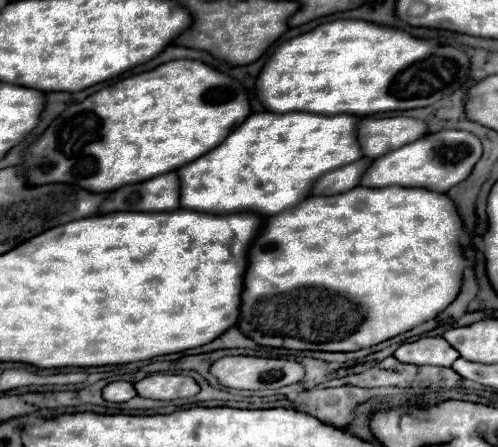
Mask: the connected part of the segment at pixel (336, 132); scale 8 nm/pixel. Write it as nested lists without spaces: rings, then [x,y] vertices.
[[[254,112],[248,120],[212,152],[200,156],[192,164],[180,168],[180,206],[198,212],[228,214],[228,212],[256,212],[260,216],[274,216],[298,202],[306,200],[316,180],[344,164],[352,164],[362,158],[362,146],[358,142],[360,116],[352,114],[312,114],[312,112]]]

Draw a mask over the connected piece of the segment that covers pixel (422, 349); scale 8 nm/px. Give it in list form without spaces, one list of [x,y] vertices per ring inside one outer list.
[[[420,338],[410,344],[402,344],[394,356],[406,364],[434,364],[434,366],[450,366],[460,354],[442,338]]]

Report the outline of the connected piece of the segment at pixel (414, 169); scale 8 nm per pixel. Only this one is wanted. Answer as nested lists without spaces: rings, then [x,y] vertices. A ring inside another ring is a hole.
[[[440,130],[426,134],[422,140],[406,144],[386,156],[372,162],[372,168],[364,174],[362,186],[382,188],[382,186],[406,186],[406,188],[428,188],[436,192],[448,192],[452,186],[466,180],[482,156],[482,144],[472,132],[464,130]]]

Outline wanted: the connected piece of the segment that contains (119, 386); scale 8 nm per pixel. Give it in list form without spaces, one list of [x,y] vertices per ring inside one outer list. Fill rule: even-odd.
[[[118,380],[118,382],[112,382],[104,388],[102,392],[104,400],[108,402],[128,402],[130,398],[136,396],[136,390],[134,390],[134,384],[130,382],[124,382],[124,380]]]

